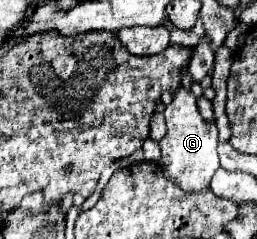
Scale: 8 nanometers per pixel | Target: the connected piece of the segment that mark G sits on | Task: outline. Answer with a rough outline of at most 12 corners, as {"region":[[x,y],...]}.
{"region":[[192,91],[172,93],[160,141],[164,175],[204,193],[216,173],[218,129]]}

